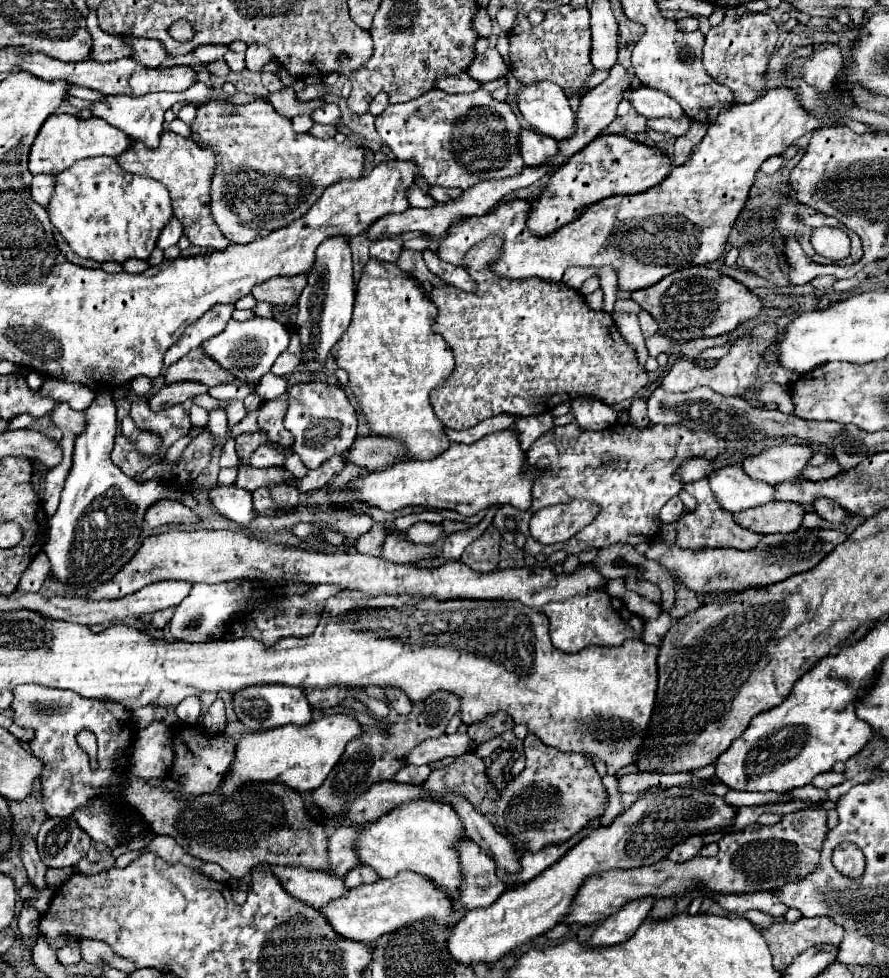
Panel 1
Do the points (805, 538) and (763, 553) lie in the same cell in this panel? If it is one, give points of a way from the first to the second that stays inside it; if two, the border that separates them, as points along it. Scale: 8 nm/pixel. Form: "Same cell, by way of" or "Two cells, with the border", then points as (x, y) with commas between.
Same cell, by way of (785, 549)

